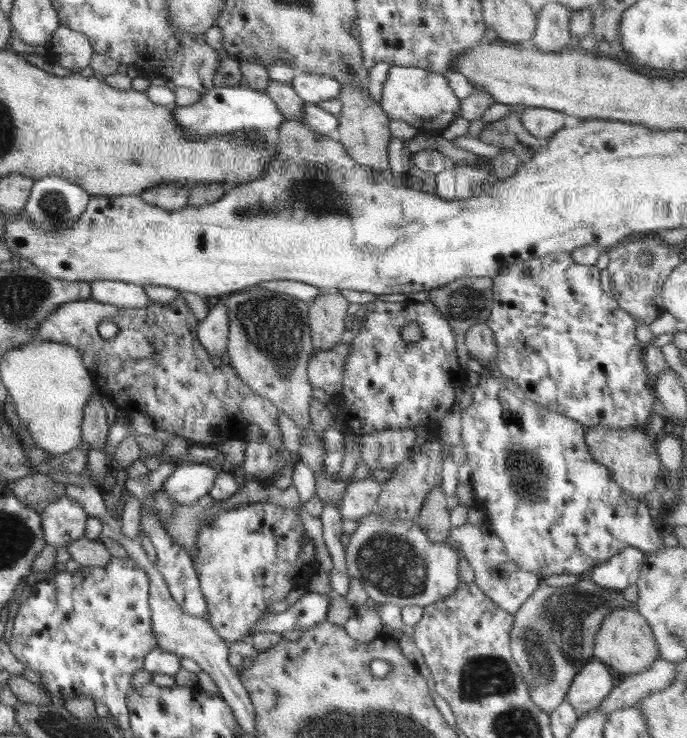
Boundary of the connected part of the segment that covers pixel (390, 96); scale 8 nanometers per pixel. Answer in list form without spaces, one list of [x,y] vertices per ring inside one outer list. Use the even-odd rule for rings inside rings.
[[[391,65],[383,84],[381,101],[383,111],[390,117],[404,120],[422,130],[440,132],[459,117],[459,100],[448,86],[447,76],[417,66]]]

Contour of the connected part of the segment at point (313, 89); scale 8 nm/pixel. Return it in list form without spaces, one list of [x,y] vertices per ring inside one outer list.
[[[298,72],[290,83],[306,103],[338,98],[341,91],[341,84],[335,78],[315,72]]]

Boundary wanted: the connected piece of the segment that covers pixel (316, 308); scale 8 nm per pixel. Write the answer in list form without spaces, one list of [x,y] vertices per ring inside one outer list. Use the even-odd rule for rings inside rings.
[[[320,293],[309,301],[309,327],[314,351],[325,351],[342,341],[342,332],[348,328],[345,319],[351,305],[340,293]]]

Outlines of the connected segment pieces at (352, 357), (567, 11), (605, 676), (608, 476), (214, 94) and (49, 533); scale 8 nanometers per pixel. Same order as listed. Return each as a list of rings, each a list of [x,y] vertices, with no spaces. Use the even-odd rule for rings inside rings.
[[[409,298],[403,302],[386,302],[376,299],[363,305],[366,309],[360,331],[355,335],[349,357],[343,364],[342,391],[340,392],[339,412],[346,418],[345,428],[362,437],[391,429],[413,429],[428,425],[434,408],[454,409],[456,389],[463,382],[465,372],[457,359],[457,342],[453,330],[445,316],[430,302],[417,302]],[[417,322],[422,329],[420,342],[404,342],[401,337],[403,326]]]
[[[559,2],[547,3],[538,13],[537,27],[530,40],[540,52],[556,53],[569,46],[572,32],[569,20],[574,10]]]
[[[597,659],[590,660],[575,675],[565,699],[580,717],[596,709],[615,685],[616,680],[606,665]]]
[[[490,377],[480,379],[480,382],[473,387],[474,398],[468,408],[462,410],[461,421],[461,447],[466,451],[468,464],[471,467],[471,479],[469,482],[475,494],[473,506],[478,510],[483,510],[488,517],[488,528],[494,535],[498,536],[505,546],[508,556],[522,569],[534,573],[544,582],[552,574],[577,574],[580,575],[590,568],[600,566],[604,561],[612,558],[615,554],[622,552],[629,546],[638,547],[643,551],[660,551],[662,543],[660,535],[653,526],[650,511],[643,499],[634,498],[624,488],[622,488],[612,477],[612,472],[606,466],[598,464],[592,459],[588,446],[585,444],[585,429],[578,421],[570,419],[565,414],[561,414],[542,404],[528,400],[521,392],[518,385],[507,377]]]
[[[241,85],[214,87],[208,93],[201,95],[193,105],[176,105],[173,108],[173,117],[177,120],[183,134],[192,141],[214,134],[242,132],[253,128],[265,131],[278,128],[286,122],[286,115],[279,110],[267,93]]]
[[[66,494],[46,506],[40,516],[48,544],[62,547],[84,537],[88,516],[84,508]]]

